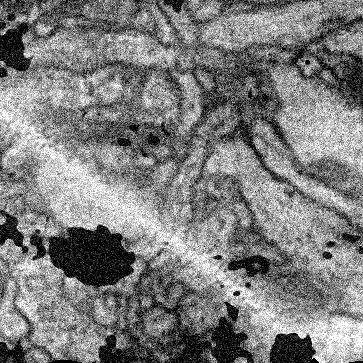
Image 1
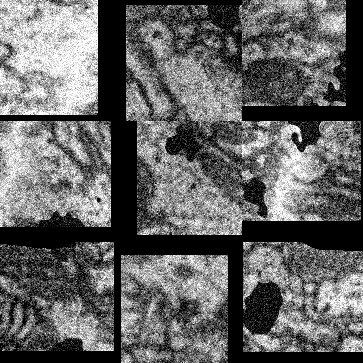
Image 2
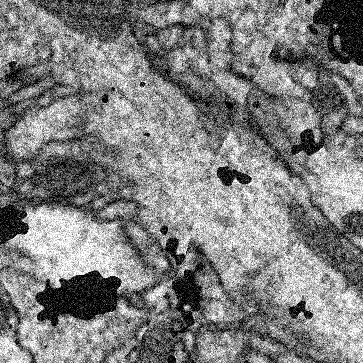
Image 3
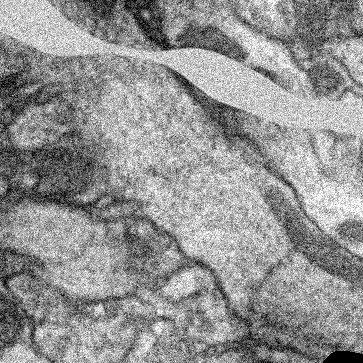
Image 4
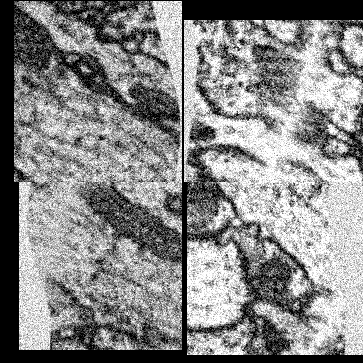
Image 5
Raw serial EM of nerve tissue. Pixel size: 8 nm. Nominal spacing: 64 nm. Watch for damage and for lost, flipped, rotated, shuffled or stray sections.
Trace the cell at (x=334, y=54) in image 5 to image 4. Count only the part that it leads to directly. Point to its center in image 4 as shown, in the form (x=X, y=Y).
(x=345, y=23)

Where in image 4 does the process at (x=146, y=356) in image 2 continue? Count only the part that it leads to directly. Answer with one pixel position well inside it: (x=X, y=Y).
(x=163, y=308)

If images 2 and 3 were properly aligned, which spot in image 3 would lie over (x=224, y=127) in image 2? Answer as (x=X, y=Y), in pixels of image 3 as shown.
(x=356, y=223)

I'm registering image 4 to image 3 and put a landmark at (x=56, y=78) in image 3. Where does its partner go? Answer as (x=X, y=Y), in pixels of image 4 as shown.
(x=49, y=78)

